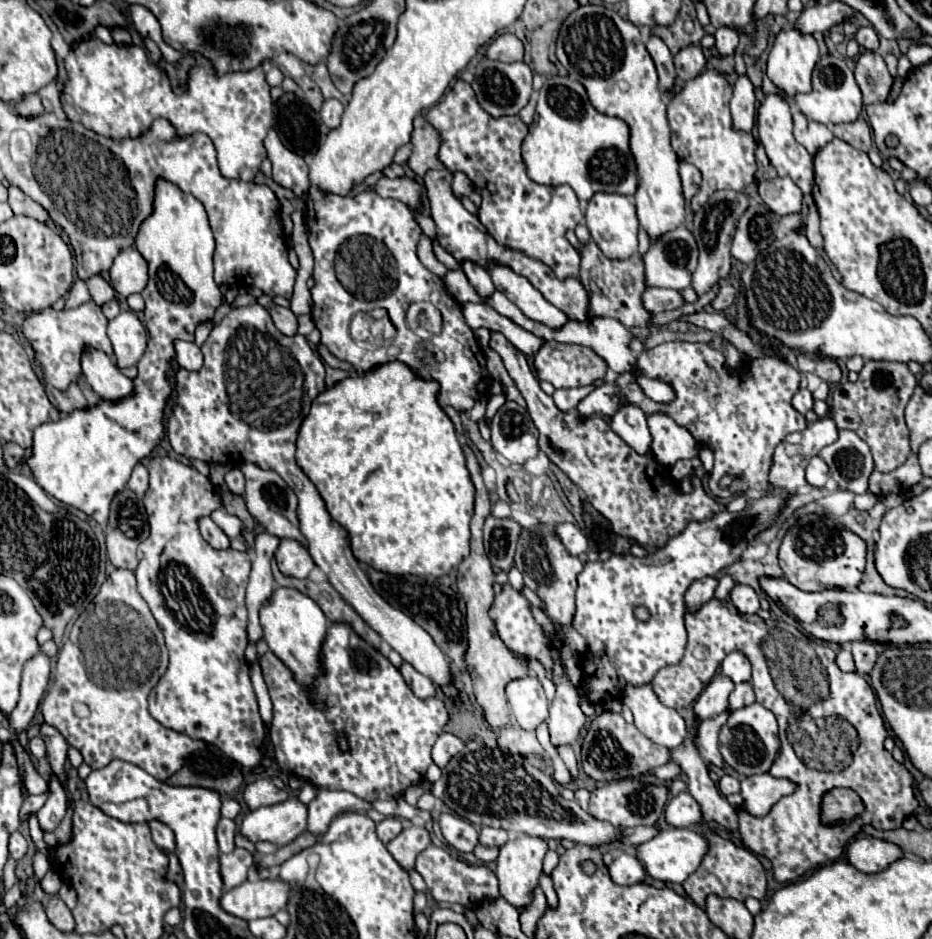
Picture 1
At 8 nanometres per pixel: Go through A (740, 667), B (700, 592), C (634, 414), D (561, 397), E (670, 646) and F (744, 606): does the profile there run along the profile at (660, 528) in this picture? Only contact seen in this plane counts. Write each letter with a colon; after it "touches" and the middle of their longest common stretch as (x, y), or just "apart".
A: apart
B: apart
C: touches (625, 440)
D: touches (559, 408)
E: touches (684, 529)
F: apart

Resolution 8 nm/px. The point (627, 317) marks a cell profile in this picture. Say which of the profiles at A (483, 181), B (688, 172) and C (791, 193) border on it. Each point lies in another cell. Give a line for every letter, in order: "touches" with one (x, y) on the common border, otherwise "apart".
A: touches (579, 265)
B: apart
C: apart

